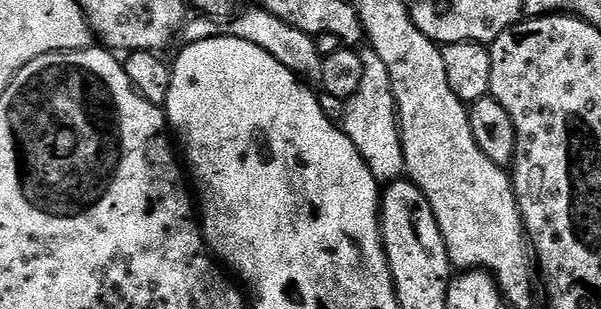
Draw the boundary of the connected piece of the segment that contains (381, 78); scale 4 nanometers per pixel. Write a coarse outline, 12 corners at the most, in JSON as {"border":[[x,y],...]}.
{"border":[[364,51],[341,127],[380,182],[405,154],[389,70]]}

